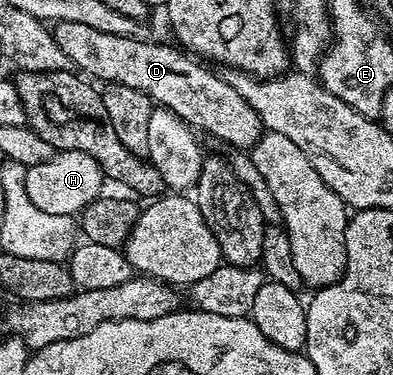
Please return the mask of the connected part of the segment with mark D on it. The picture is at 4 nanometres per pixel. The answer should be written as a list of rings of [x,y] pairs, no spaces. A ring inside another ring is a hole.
[[[58,22],[53,28],[57,46],[67,55],[68,61],[84,77],[92,81],[103,80],[107,84],[124,84],[133,86],[133,90],[141,90],[141,94],[151,97],[156,105],[172,111],[183,119],[191,128],[200,133],[208,132],[219,140],[224,140],[224,145],[232,148],[250,150],[263,135],[265,129],[257,112],[233,86],[219,73],[210,72],[206,63],[192,58],[186,51],[178,47],[170,48],[167,44],[154,44],[151,40],[143,40],[139,36],[122,36],[121,34],[101,34],[101,30],[93,30],[93,26],[85,26],[85,22]]]

